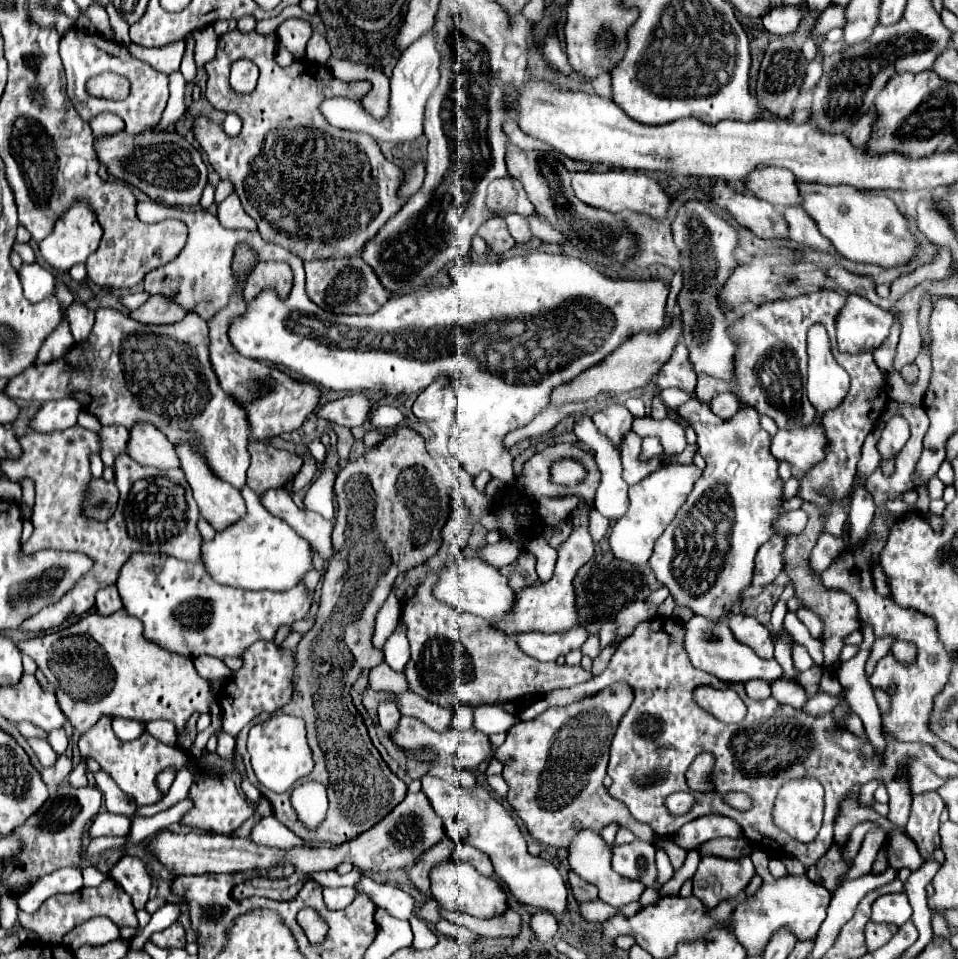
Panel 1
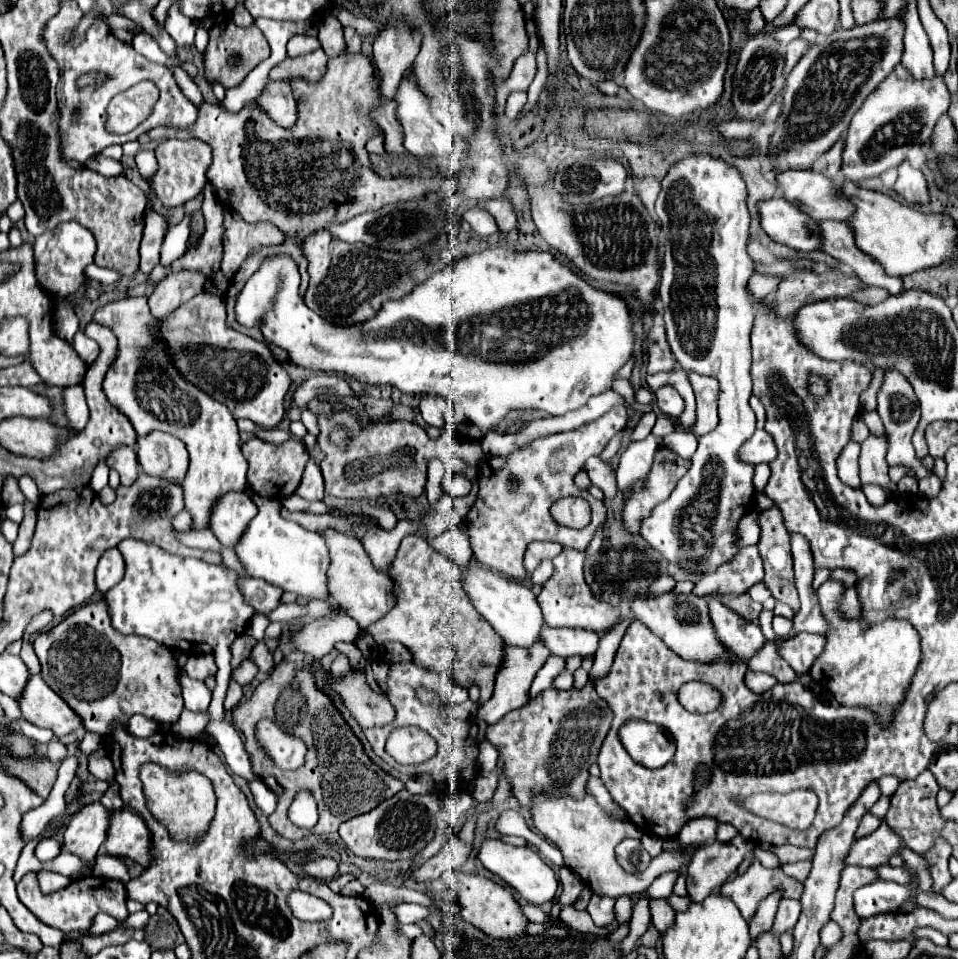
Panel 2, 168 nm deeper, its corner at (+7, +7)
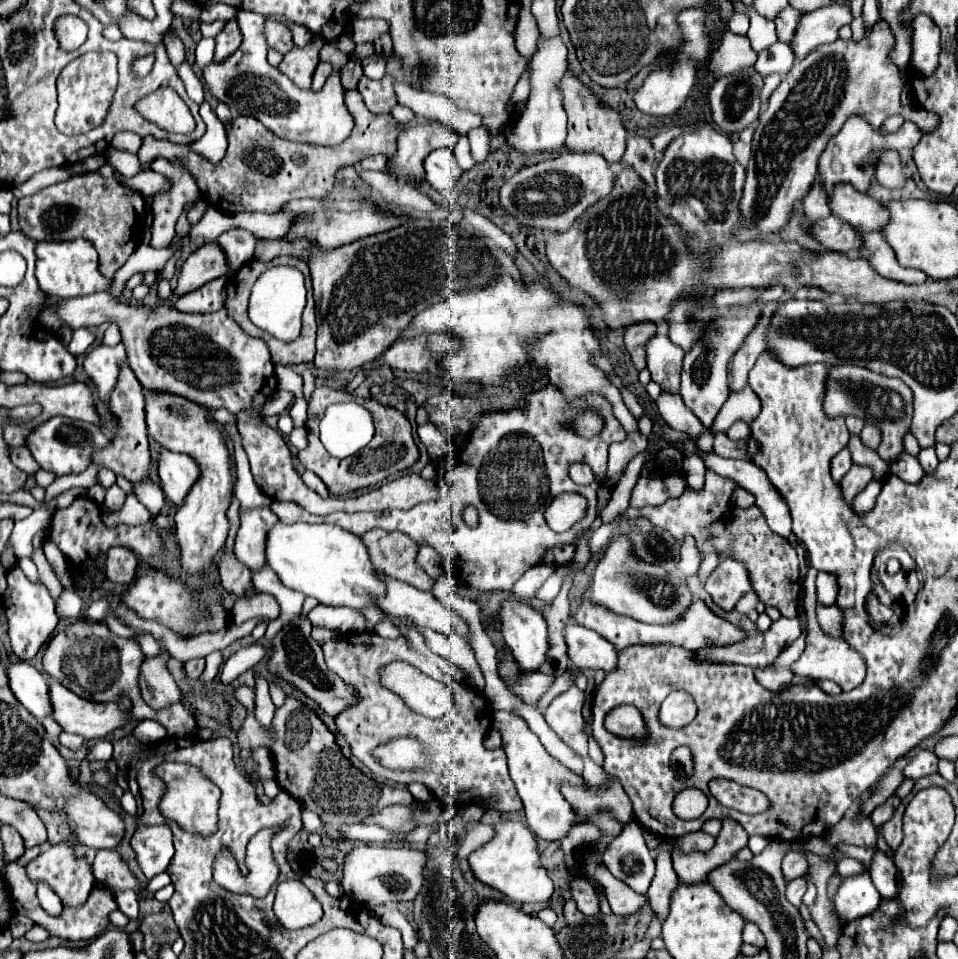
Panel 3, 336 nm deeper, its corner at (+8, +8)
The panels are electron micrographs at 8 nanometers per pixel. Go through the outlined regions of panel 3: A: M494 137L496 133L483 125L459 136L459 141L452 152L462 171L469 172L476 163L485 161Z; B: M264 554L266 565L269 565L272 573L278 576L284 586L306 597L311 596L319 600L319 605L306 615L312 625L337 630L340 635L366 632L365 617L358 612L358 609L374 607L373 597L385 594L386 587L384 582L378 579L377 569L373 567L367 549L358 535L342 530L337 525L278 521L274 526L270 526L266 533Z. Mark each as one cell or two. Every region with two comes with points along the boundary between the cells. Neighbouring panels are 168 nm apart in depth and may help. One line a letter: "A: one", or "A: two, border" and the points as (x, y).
A: two, border (468, 133), (471, 157), (475, 163)
B: two, border (319, 603), (338, 606), (357, 609)

